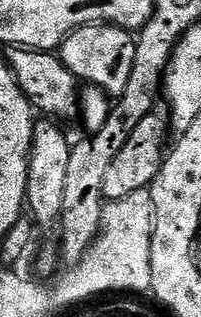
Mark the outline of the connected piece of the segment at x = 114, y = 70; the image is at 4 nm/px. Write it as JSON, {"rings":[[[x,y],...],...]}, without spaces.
{"rings":[[[95,24],[81,26],[69,34],[61,44],[60,57],[79,83],[102,89],[111,99],[117,100],[132,77],[136,50],[136,38],[131,31],[113,24]]]}

